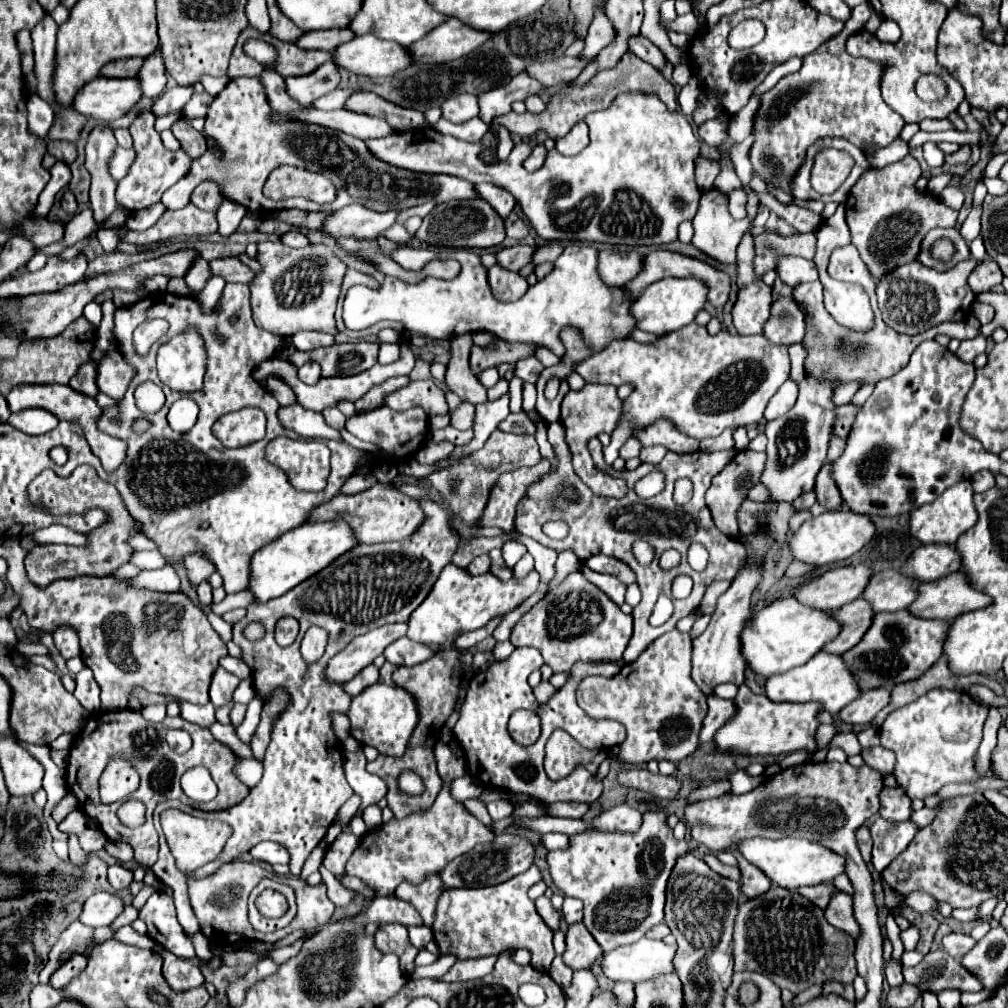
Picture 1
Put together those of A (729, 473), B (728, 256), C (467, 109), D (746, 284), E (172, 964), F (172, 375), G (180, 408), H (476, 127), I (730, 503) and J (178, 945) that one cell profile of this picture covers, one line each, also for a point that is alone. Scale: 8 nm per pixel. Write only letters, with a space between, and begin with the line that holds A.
A I
B
C
D
E
F
G
H
J

